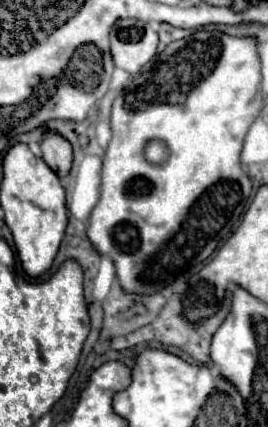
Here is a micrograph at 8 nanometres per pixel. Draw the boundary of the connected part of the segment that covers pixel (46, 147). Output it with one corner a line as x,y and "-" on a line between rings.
45,131
43,141
41,141
41,151
45,163
59,175
65,177
71,169
73,161
73,149
71,143
57,131

